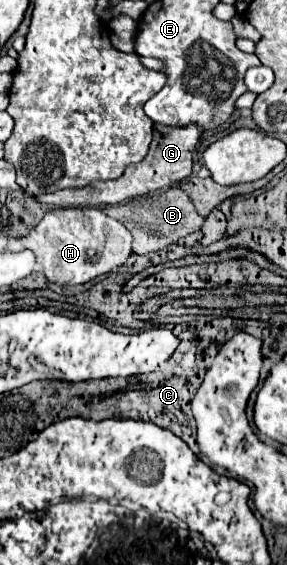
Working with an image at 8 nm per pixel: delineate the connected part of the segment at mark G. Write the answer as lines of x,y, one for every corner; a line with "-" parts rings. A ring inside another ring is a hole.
155,125
153,127
153,141
149,145
149,153
145,155
143,161
129,165
119,179
115,179
115,181
95,181
89,187
45,193
45,195
37,195
35,199
39,203
49,203
49,205
57,205
57,207
87,207
87,205
89,207
101,207
101,205
119,205
119,203
125,203
133,197
141,197
141,195
147,195
151,191
165,189
165,187
179,183
179,181
183,181
191,175
193,149
195,149
199,137
201,137
201,131
197,129
197,125
187,125
187,127
179,127
179,129
167,127
167,125

